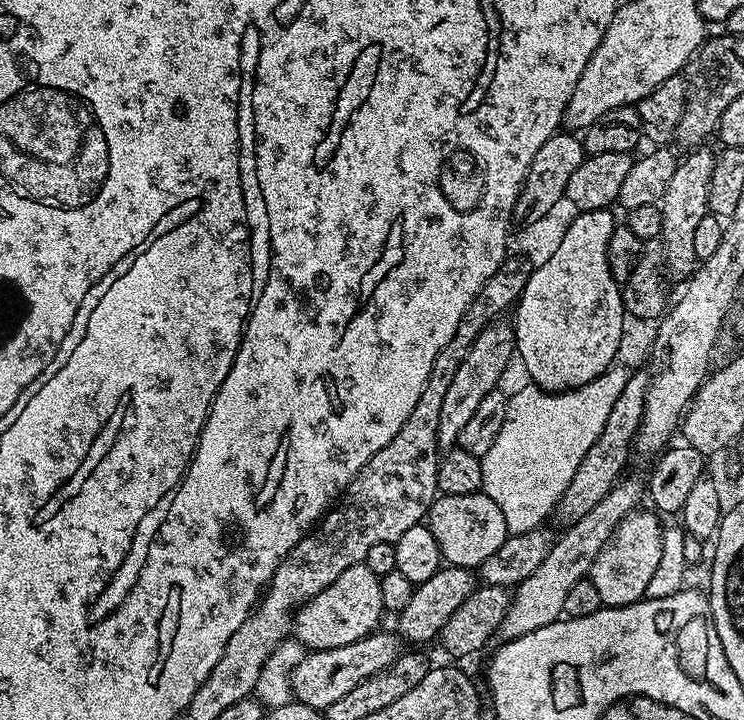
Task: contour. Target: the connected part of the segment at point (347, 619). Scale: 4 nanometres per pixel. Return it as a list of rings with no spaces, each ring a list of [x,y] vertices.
[[[364,563],[342,570],[326,590],[314,594],[295,609],[291,635],[308,650],[330,650],[338,646],[350,646],[381,627],[380,616],[385,615],[382,606],[380,577],[374,575]]]

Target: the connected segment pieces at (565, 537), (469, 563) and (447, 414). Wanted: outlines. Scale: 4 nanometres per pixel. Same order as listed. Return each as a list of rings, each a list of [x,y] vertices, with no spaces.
[[[621,479],[619,484],[613,486],[610,494],[606,494],[606,498],[602,498],[602,502],[598,502],[598,506],[590,510],[590,514],[582,514],[582,518],[567,525],[563,529],[564,533],[553,539],[550,554],[546,554],[546,559],[537,570],[516,586],[509,608],[497,630],[497,635],[503,641],[532,633],[542,626],[552,624],[563,615],[564,600],[570,588],[591,573],[594,558],[598,558],[600,551],[608,545],[608,540],[617,526],[631,512],[641,507],[640,496],[642,500],[646,492],[645,485],[641,481],[639,484],[636,480],[628,479]]]
[[[483,491],[440,496],[429,508],[426,523],[438,542],[441,557],[454,568],[479,569],[480,564],[486,562],[486,558],[490,558],[490,554],[494,554],[510,534],[502,510],[498,510]]]
[[[504,318],[493,320],[480,331],[478,338],[474,338],[474,346],[470,346],[462,358],[458,374],[454,374],[450,390],[446,390],[446,399],[442,401],[442,418],[438,418],[438,442],[441,449],[447,450],[457,443],[459,432],[473,417],[482,400],[497,389],[502,370],[506,368],[507,360],[515,348],[516,329],[509,321],[507,324]]]

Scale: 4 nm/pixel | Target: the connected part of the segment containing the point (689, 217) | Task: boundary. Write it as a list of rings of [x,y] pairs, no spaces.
[[[708,146],[693,148],[688,156],[679,161],[674,175],[666,185],[666,194],[660,199],[662,210],[662,230],[658,239],[664,243],[664,262],[669,273],[687,278],[696,271],[698,261],[694,254],[694,234],[698,222],[709,215],[708,195],[710,194],[710,174],[714,174],[717,153],[711,152]]]

